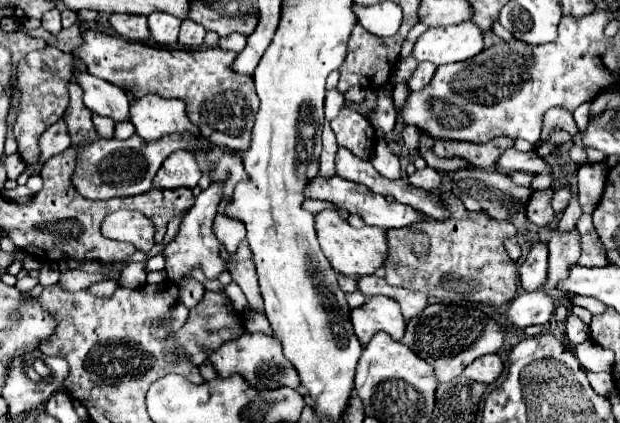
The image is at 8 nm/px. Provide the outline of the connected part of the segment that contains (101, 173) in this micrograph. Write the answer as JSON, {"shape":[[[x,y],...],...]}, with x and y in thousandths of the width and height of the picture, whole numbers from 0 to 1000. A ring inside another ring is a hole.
{"shape":[[[121,194],[110,201],[111,248],[105,270],[102,270],[102,288],[108,293],[108,312],[115,322],[115,345],[124,355],[124,378],[121,378],[121,407],[118,407],[118,435],[121,449],[131,463],[140,468],[202,468],[202,463],[221,463],[231,454],[240,454],[247,444],[244,426],[253,411],[256,392],[263,388],[263,378],[282,359],[282,355],[295,355],[295,350],[311,350],[315,336],[305,322],[263,322],[253,336],[231,336],[224,322],[211,322],[205,331],[173,331],[163,326],[153,312],[150,298],[150,265],[134,246],[134,217],[131,206]]]}

